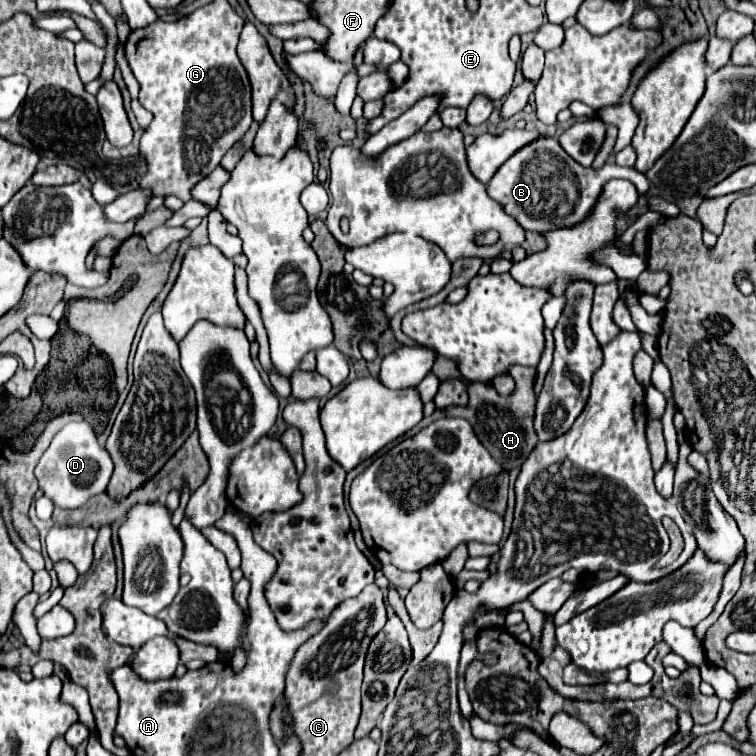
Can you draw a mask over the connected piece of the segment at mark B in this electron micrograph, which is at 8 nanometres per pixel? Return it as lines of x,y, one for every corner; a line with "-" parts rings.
539,136
509,156
509,160
489,180
487,194
499,202
505,214
515,218
525,232
547,234
557,228
573,228
581,224
593,212
603,186
611,178
627,178
633,182
640,195
645,195
650,188
645,174
637,172
635,168
621,168
613,160
609,160
599,170
585,168
573,158
565,156
565,150
555,138

